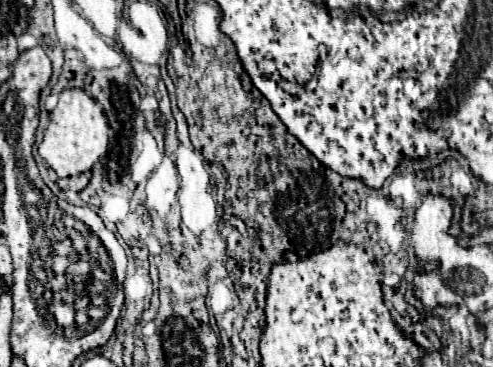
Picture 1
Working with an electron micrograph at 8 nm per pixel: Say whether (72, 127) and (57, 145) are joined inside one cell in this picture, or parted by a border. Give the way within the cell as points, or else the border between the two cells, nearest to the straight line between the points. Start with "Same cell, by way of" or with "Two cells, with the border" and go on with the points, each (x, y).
Same cell, by way of (68, 138)

